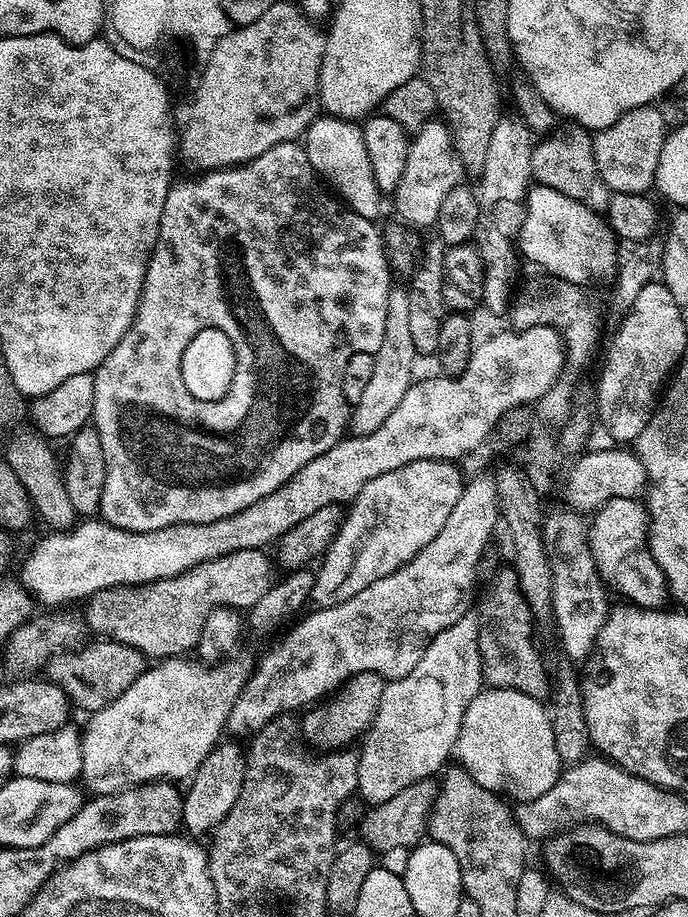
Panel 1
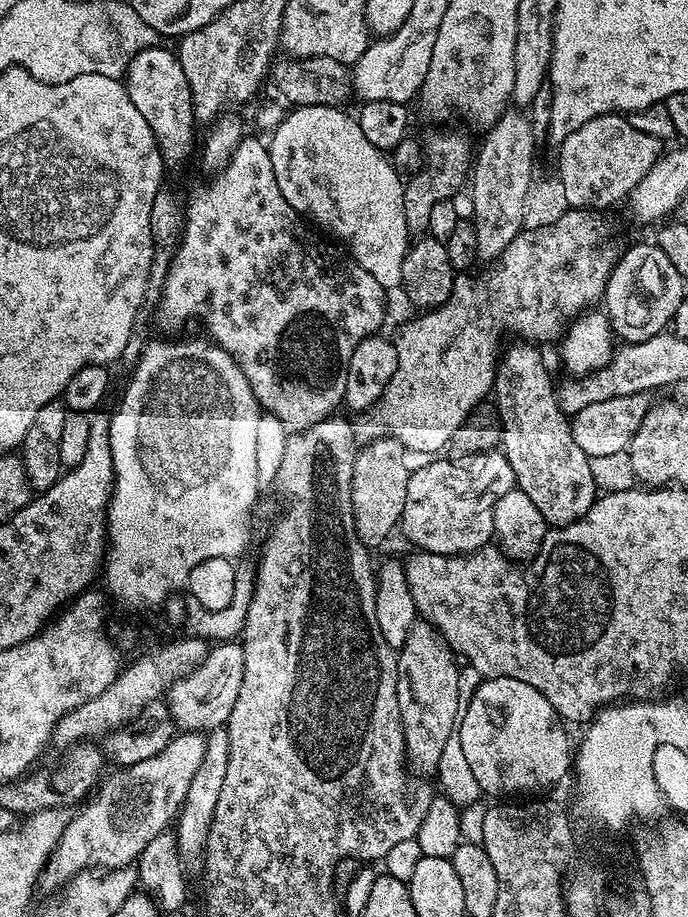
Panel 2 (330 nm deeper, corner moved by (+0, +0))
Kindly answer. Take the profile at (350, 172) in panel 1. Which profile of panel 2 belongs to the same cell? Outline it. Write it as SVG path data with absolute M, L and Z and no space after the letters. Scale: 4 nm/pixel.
M302 106L293 107L291 111L279 125L271 129L272 140L268 144L274 178L278 178L278 190L282 190L282 198L286 198L293 210L313 225L321 224L329 237L337 236L332 238L343 245L348 255L358 262L358 266L366 270L366 274L373 276L374 282L381 284L385 290L399 289L402 282L402 258L410 243L404 209L405 181L401 173L385 153L370 146L366 134L362 134L362 126L358 126L356 116L347 116L343 107Z

